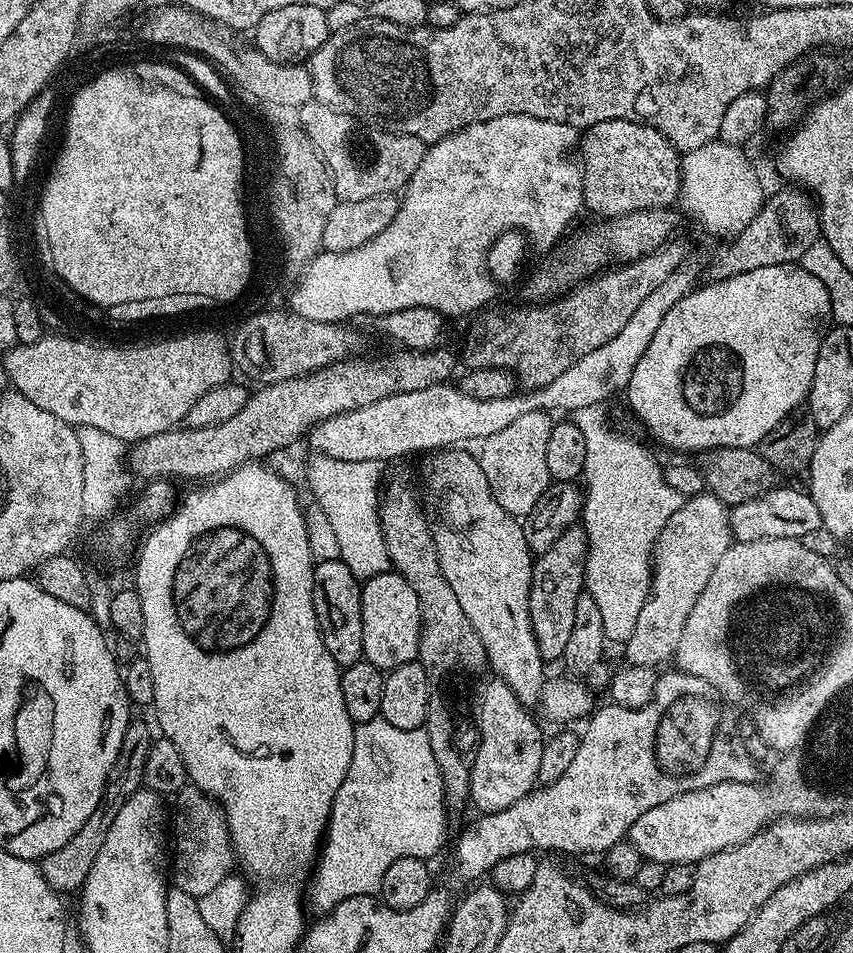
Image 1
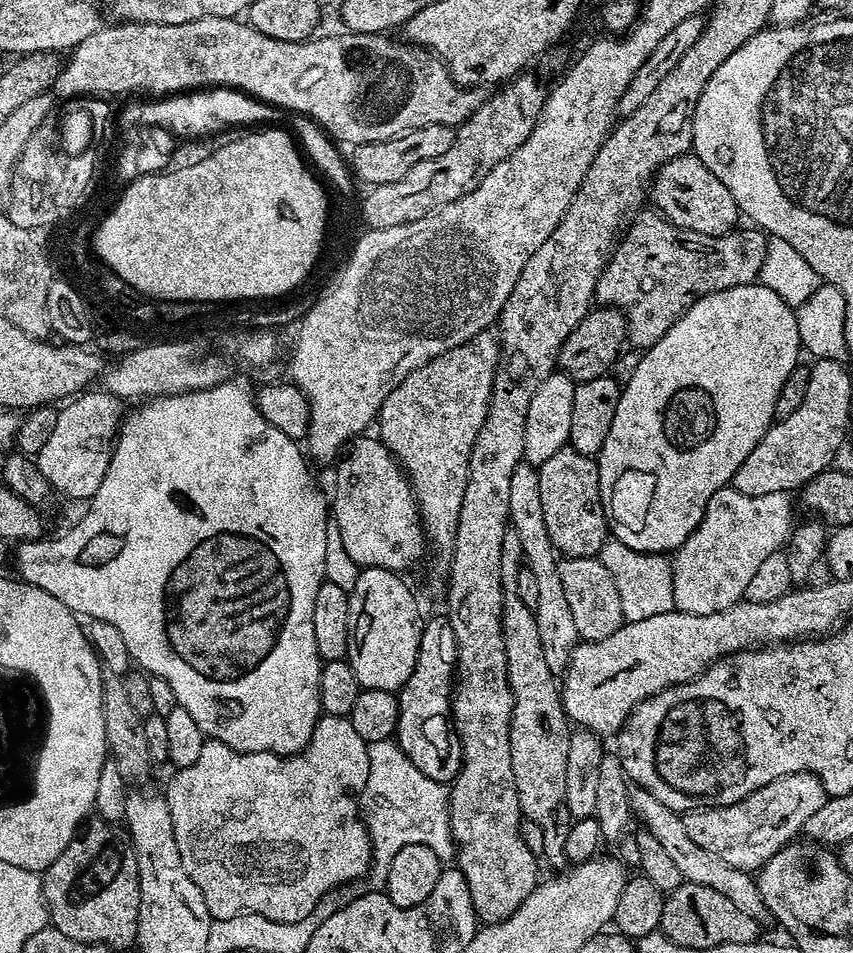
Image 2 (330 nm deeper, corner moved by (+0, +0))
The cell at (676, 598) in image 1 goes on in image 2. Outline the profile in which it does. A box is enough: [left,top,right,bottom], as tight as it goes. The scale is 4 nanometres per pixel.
[671,487,794,614]

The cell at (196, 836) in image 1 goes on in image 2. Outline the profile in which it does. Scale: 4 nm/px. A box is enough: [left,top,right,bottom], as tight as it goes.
[166,714,372,924]

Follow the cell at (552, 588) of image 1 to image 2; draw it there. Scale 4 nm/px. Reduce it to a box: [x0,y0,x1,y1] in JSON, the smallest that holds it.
[538,446,609,557]

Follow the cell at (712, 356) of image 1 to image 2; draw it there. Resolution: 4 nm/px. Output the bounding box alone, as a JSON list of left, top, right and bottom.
[598,282,802,554]

